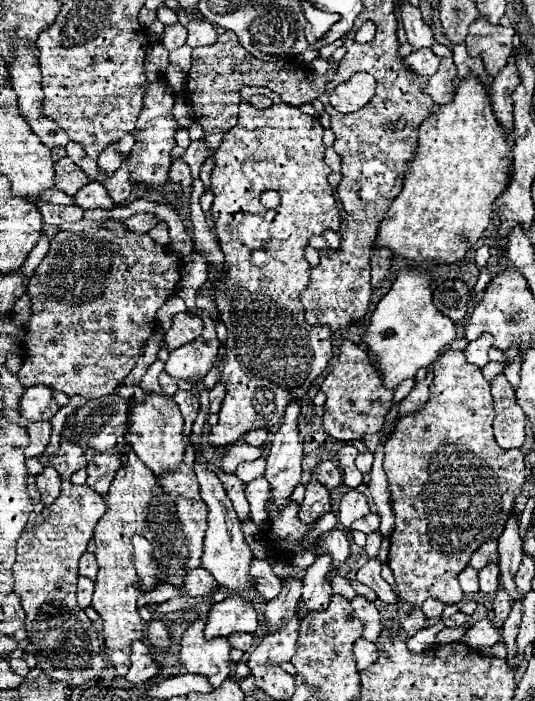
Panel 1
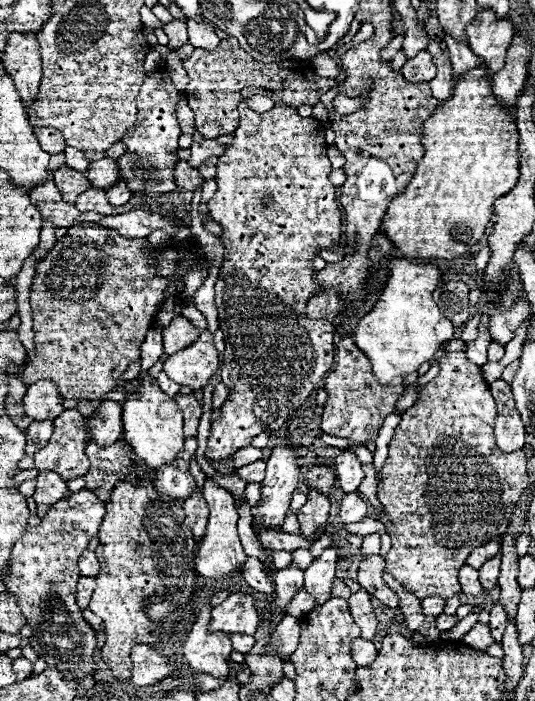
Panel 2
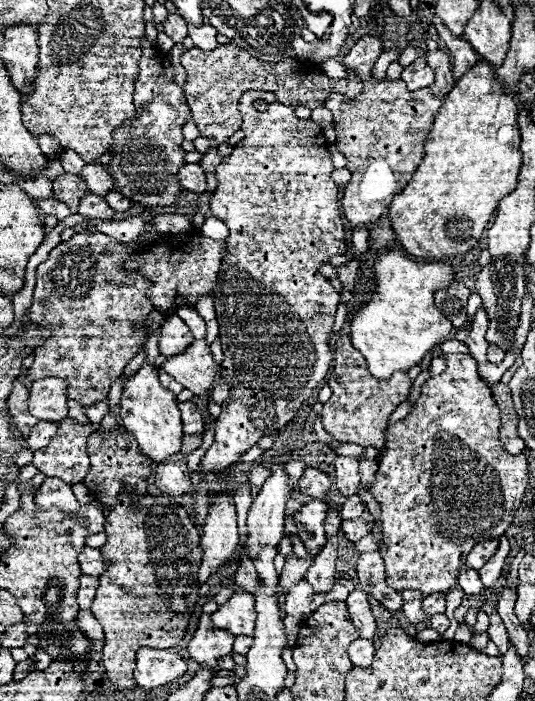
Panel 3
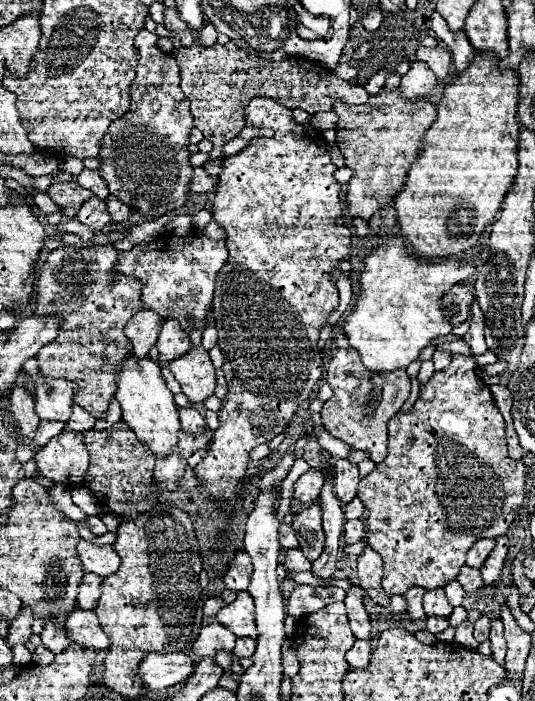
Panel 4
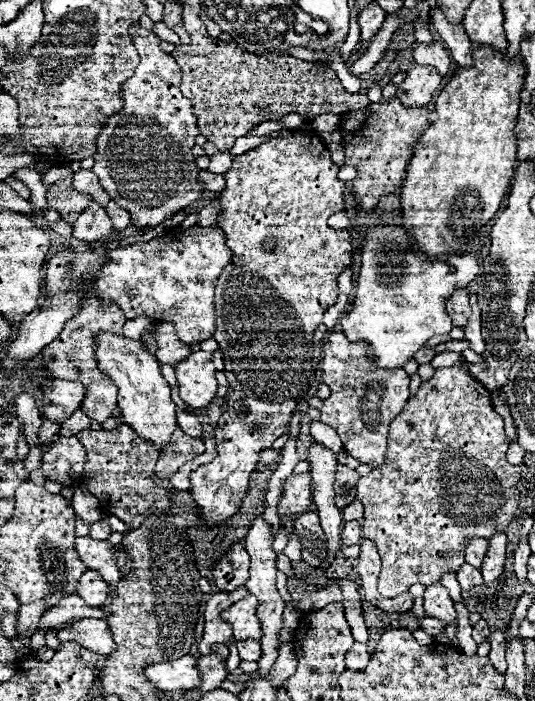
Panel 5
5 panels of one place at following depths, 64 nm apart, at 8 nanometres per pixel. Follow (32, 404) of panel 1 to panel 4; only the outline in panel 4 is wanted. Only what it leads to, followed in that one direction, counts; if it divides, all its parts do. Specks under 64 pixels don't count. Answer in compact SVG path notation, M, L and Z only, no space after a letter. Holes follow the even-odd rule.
M46 378L34 388L34 412L40 420L66 422L72 414L72 396L78 386L62 378Z

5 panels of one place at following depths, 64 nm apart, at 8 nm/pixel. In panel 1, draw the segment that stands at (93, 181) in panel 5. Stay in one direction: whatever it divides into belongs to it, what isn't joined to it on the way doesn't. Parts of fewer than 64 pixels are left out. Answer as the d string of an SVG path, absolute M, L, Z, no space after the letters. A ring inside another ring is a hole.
M112 142L100 156L98 156L98 164L100 164L100 168L106 172L106 174L110 174L110 172L114 172L114 170L118 170L118 166L122 164L122 158L120 158L122 154L118 152L118 142Z

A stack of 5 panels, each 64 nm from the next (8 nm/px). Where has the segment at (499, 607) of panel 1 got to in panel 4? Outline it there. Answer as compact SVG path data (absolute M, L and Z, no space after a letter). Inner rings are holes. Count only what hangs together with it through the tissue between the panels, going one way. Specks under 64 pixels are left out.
M492 620L492 630L490 630L490 642L492 642L492 656L494 660L504 666L504 656L506 656L506 638L504 638L504 626L502 620Z

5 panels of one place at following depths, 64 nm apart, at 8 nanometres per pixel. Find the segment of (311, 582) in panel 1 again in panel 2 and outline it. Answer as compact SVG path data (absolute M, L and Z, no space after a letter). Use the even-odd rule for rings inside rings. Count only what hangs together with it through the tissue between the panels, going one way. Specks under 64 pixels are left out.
M326 548L306 570L304 570L304 588L316 600L318 606L330 600L330 588L334 582L336 570L336 552Z

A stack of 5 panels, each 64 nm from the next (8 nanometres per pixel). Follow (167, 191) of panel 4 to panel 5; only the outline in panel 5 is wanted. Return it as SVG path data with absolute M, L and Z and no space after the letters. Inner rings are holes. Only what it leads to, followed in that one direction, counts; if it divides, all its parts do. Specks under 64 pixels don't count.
M132 28L130 36L136 50L140 52L140 64L136 66L134 76L122 86L124 108L108 118L104 130L98 136L98 152L94 154L96 164L92 172L98 176L110 198L130 212L134 224L140 230L148 230L198 200L204 192L204 186L198 180L198 168L194 164L194 156L190 154L198 128L190 100L180 94L180 68L170 54L158 48L160 38L154 32Z

